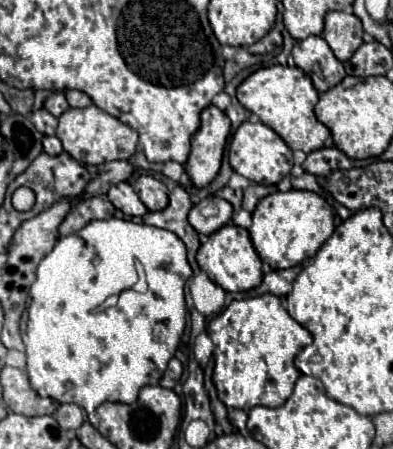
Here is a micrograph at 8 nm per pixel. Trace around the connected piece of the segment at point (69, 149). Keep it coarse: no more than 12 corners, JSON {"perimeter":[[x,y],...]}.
{"perimeter":[[93,104],[55,134],[79,164],[129,160],[138,132]]}

